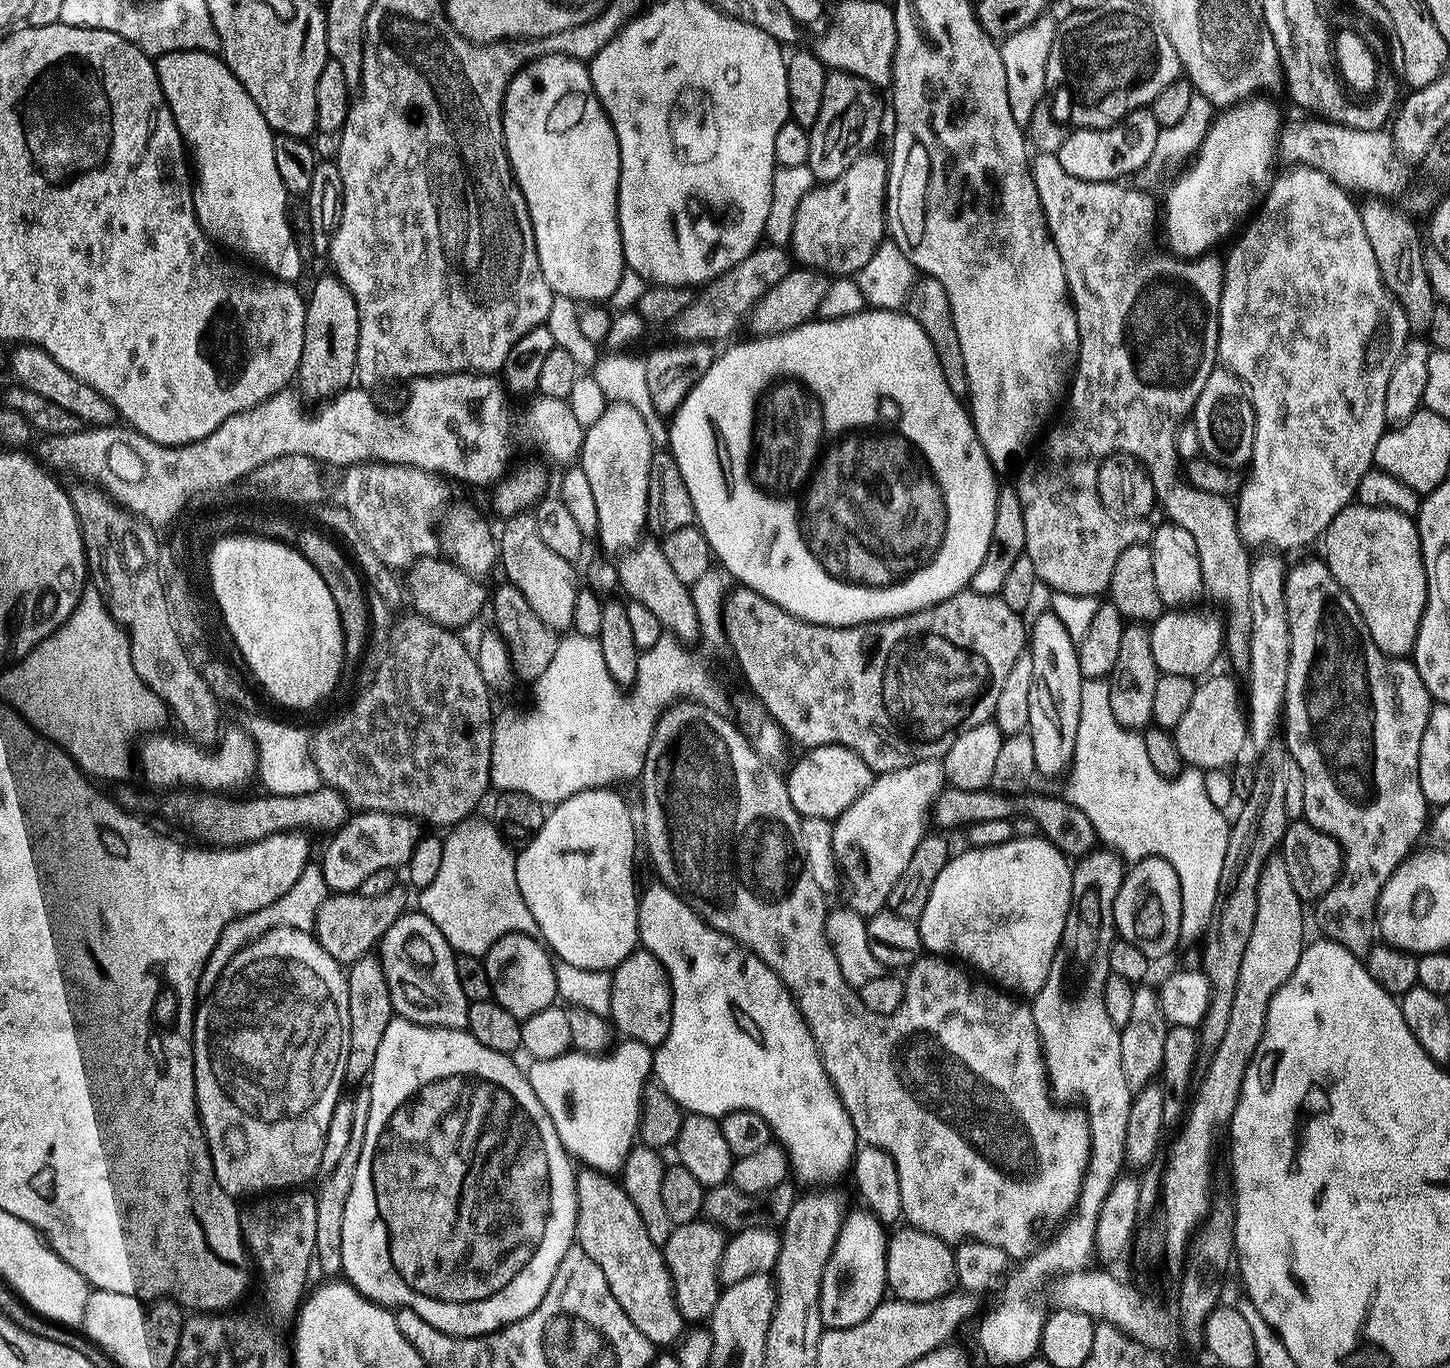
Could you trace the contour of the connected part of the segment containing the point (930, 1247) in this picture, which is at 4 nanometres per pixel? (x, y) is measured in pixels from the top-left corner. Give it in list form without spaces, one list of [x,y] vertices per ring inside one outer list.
[[[904,1226],[901,1232],[892,1232],[886,1258],[887,1287],[897,1300],[930,1302],[953,1291],[956,1284],[954,1251],[947,1240],[939,1240],[921,1228]]]

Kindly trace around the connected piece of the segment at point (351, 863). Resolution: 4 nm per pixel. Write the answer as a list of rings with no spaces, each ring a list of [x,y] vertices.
[[[357,811],[331,833],[332,841],[324,852],[322,869],[329,893],[354,892],[362,882],[374,874],[374,870],[400,870],[418,851],[421,825],[411,816],[399,816],[389,812]]]

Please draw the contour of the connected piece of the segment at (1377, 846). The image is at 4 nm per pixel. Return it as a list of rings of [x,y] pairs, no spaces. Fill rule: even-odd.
[[[1323,559],[1304,560],[1287,569],[1285,578],[1285,604],[1289,620],[1289,677],[1286,679],[1285,700],[1282,721],[1282,740],[1288,743],[1287,755],[1298,762],[1304,772],[1304,815],[1303,819],[1313,824],[1319,832],[1334,837],[1340,843],[1340,851],[1344,857],[1344,867],[1340,870],[1339,878],[1325,896],[1315,901],[1316,924],[1323,935],[1350,950],[1355,956],[1367,957],[1369,950],[1378,942],[1377,904],[1380,892],[1386,886],[1391,874],[1410,853],[1417,847],[1416,839],[1425,835],[1426,825],[1430,820],[1430,805],[1422,794],[1422,782],[1418,774],[1418,754],[1422,746],[1422,734],[1426,730],[1426,722],[1430,718],[1434,707],[1431,694],[1426,690],[1422,678],[1418,674],[1416,665],[1411,659],[1398,656],[1387,656],[1370,638],[1370,630],[1350,594],[1330,574],[1328,565]]]

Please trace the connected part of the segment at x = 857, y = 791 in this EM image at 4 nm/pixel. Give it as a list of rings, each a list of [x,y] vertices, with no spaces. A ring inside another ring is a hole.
[[[823,744],[821,748],[810,748],[805,756],[786,772],[786,783],[790,802],[801,817],[822,818],[835,821],[861,794],[872,785],[874,773],[854,750],[843,748],[841,744]]]

